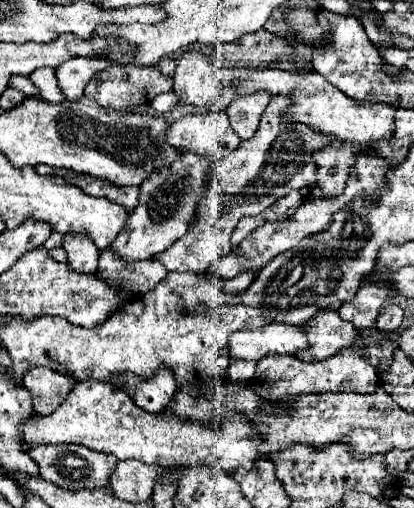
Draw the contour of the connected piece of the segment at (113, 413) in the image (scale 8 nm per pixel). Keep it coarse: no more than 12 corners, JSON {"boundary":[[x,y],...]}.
{"boundary":[[78,382],[22,426],[22,450],[80,444],[160,466],[252,470],[248,426],[218,434]]}

